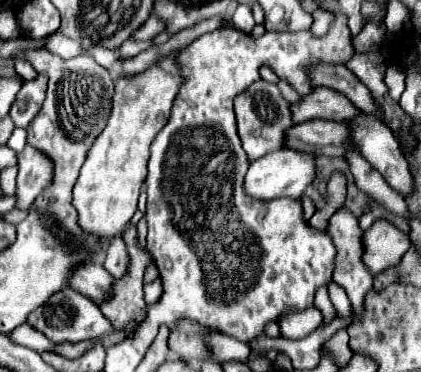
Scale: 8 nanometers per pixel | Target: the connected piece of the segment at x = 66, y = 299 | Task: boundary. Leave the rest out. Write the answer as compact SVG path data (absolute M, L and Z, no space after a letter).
M63 288L61 292L53 294L47 304L39 306L33 314L29 314L27 324L33 326L35 330L43 332L55 344L63 344L63 342L75 344L81 340L95 340L95 338L101 338L103 334L111 332L111 324L107 318L103 318L101 310L89 298L77 294L71 288Z

